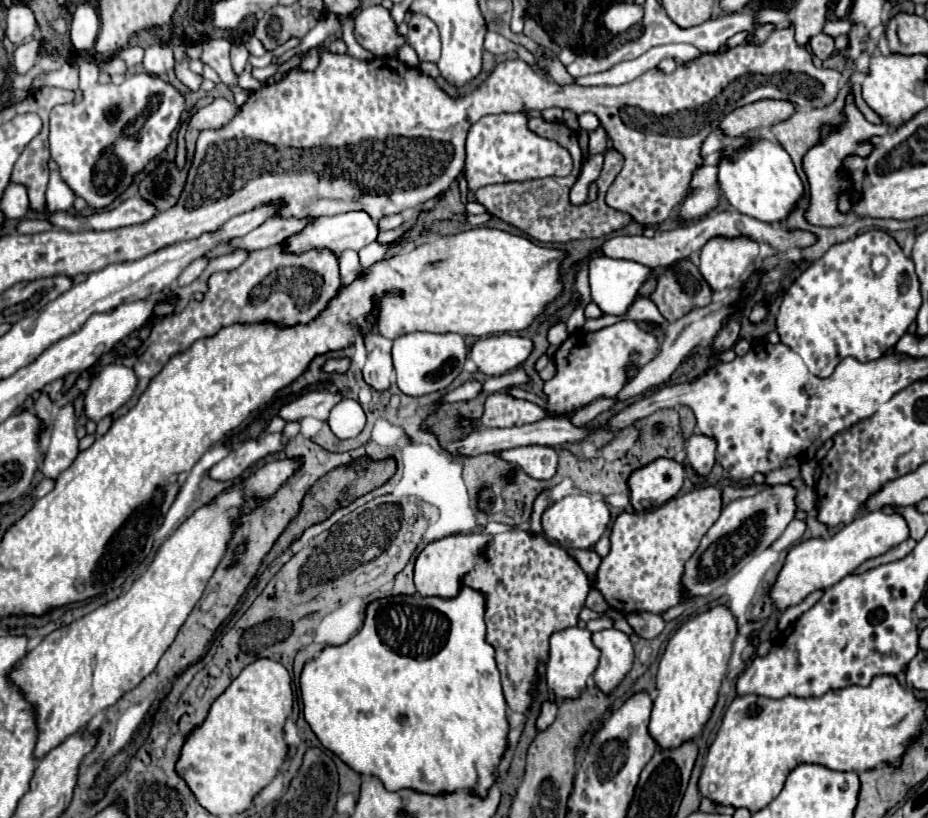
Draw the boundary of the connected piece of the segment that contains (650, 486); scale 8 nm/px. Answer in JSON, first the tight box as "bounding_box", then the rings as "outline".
{"bounding_box":[628,458,686,510],"outline":[[[666,458],[636,470],[628,480],[634,510],[650,510],[652,506],[660,506],[674,498],[684,484],[684,474],[686,470],[682,464]]]}

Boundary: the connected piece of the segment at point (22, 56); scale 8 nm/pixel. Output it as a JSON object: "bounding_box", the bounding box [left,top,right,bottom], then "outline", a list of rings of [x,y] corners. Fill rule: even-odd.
{"bounding_box":[14,38,40,74],"outline":[[[30,38],[28,42],[24,42],[24,44],[20,44],[16,48],[16,52],[14,52],[14,68],[16,68],[18,74],[28,72],[36,64],[38,48],[40,48],[38,38]]]}

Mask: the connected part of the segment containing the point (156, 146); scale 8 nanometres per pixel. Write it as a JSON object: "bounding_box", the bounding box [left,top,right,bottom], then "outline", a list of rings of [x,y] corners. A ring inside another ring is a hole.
{"bounding_box":[50,62,188,212],"outline":[[[90,62],[80,64],[80,102],[58,104],[50,112],[50,156],[58,164],[60,176],[70,186],[76,198],[84,198],[86,204],[98,212],[108,208],[118,196],[122,196],[132,184],[134,178],[144,172],[144,168],[164,156],[174,142],[174,132],[180,128],[182,116],[188,110],[184,94],[172,86],[168,80],[140,72],[130,74],[122,84],[100,84],[96,66]]]}

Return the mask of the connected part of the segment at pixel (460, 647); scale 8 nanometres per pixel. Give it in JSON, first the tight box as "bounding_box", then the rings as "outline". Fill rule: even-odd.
{"bounding_box":[300,584,508,794],"outline":[[[460,584],[460,592],[452,598],[440,598],[440,596],[420,596],[418,592],[408,596],[386,596],[370,602],[366,606],[366,618],[362,630],[352,636],[346,644],[340,646],[326,646],[318,658],[304,664],[302,676],[300,676],[300,694],[304,704],[304,718],[310,724],[316,738],[322,742],[324,748],[334,752],[344,764],[348,764],[358,774],[370,774],[384,782],[388,790],[400,790],[400,788],[412,788],[412,790],[424,790],[428,794],[440,794],[444,790],[458,790],[464,788],[468,792],[486,794],[488,786],[496,780],[496,766],[506,750],[506,734],[508,734],[508,722],[506,722],[506,700],[500,686],[500,674],[494,662],[494,648],[486,642],[486,626],[484,626],[484,612],[486,612],[486,594],[480,590],[474,590],[466,584]]]}

